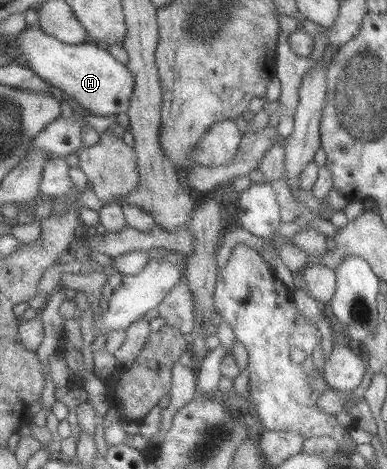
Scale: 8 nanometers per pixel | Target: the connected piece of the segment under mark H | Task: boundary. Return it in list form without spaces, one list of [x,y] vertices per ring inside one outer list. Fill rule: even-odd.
[[[39,24],[27,26],[17,37],[18,53],[42,79],[75,99],[92,115],[108,117],[127,113],[135,90],[135,77],[127,64],[119,62],[105,46],[89,42],[69,44],[42,31]]]

